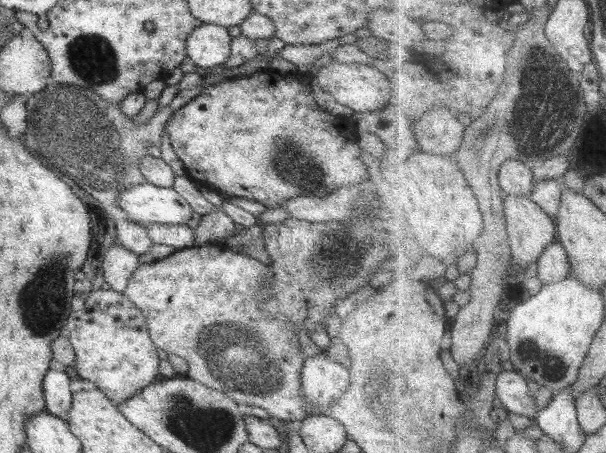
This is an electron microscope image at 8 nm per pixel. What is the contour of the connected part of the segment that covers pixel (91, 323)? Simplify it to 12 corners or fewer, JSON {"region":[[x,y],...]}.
{"region":[[92,291],[64,332],[81,379],[117,405],[162,353],[123,293]]}

